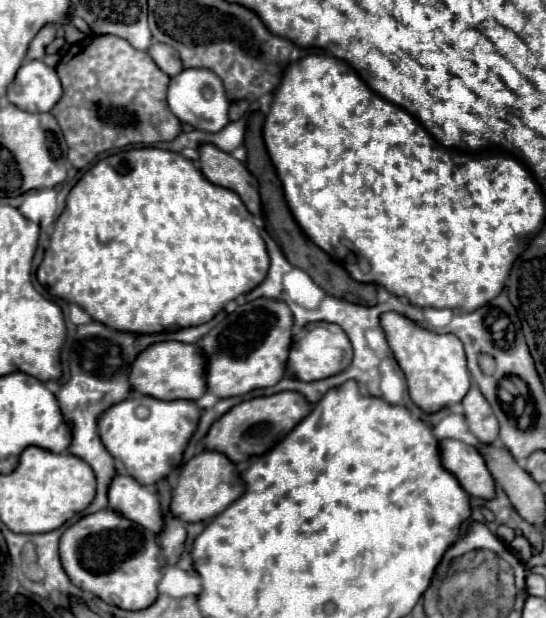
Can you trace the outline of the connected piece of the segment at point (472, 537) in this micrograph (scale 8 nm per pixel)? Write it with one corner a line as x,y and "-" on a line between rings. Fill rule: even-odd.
472,522
470,526
470,532
458,540
444,556
444,560
440,562
440,566
450,566
450,562
458,556
464,556
466,552
472,552
472,550
492,550
496,552
500,558
504,558
512,570
514,570
514,576
516,576
516,590
518,590
518,596
520,598
526,598
526,586
524,586
524,580
526,580
526,568
524,564
514,556
514,552
510,550
510,546
506,542
502,542
496,534
492,534
488,530
486,524
480,524
480,522

